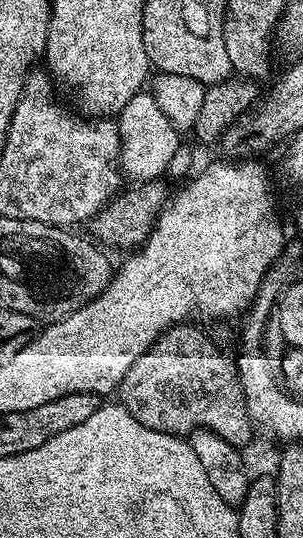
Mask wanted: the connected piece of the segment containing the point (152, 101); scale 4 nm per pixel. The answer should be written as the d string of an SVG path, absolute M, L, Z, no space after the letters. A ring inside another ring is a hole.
M141 91L122 107L118 114L120 126L120 159L119 168L128 173L137 182L143 183L163 178L164 172L172 165L176 152L180 149L181 130L172 125L170 118L163 113L162 107L151 92Z

